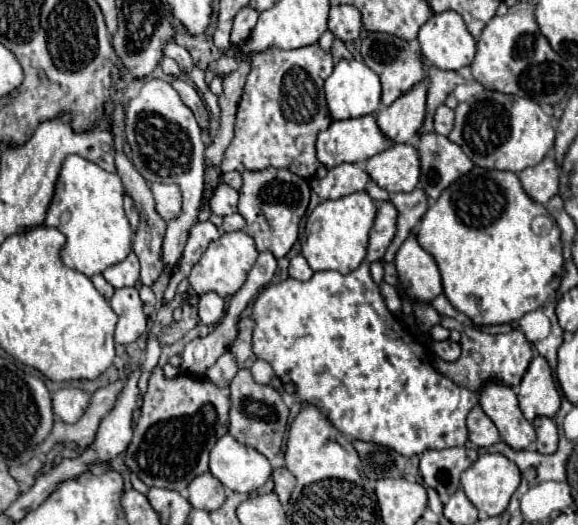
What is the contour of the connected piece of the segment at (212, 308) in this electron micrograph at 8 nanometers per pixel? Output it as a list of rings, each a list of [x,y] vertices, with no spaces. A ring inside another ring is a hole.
[[[207,293],[199,299],[199,319],[203,325],[213,327],[219,323],[225,311],[225,301],[217,293]]]

